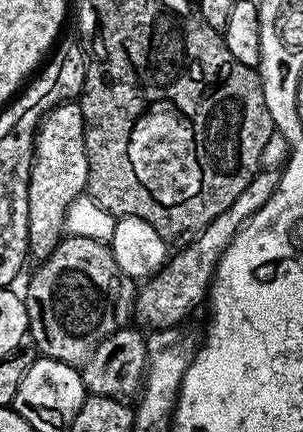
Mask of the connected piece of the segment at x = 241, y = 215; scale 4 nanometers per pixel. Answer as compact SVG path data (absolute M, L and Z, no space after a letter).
M266 168L257 172L250 186L246 186L246 190L242 190L242 194L238 194L238 198L234 198L234 202L226 210L222 210L222 214L218 214L214 222L207 224L195 240L190 240L179 250L173 251L164 267L139 285L140 292L138 288L134 296L135 319L140 319L141 325L149 324L147 327L152 330L183 325L183 320L203 300L205 303L217 262L221 260L226 246L230 246L234 234L238 234L242 225L254 214L258 214L258 210L262 210L266 202L270 202L279 181L280 172L277 169Z

